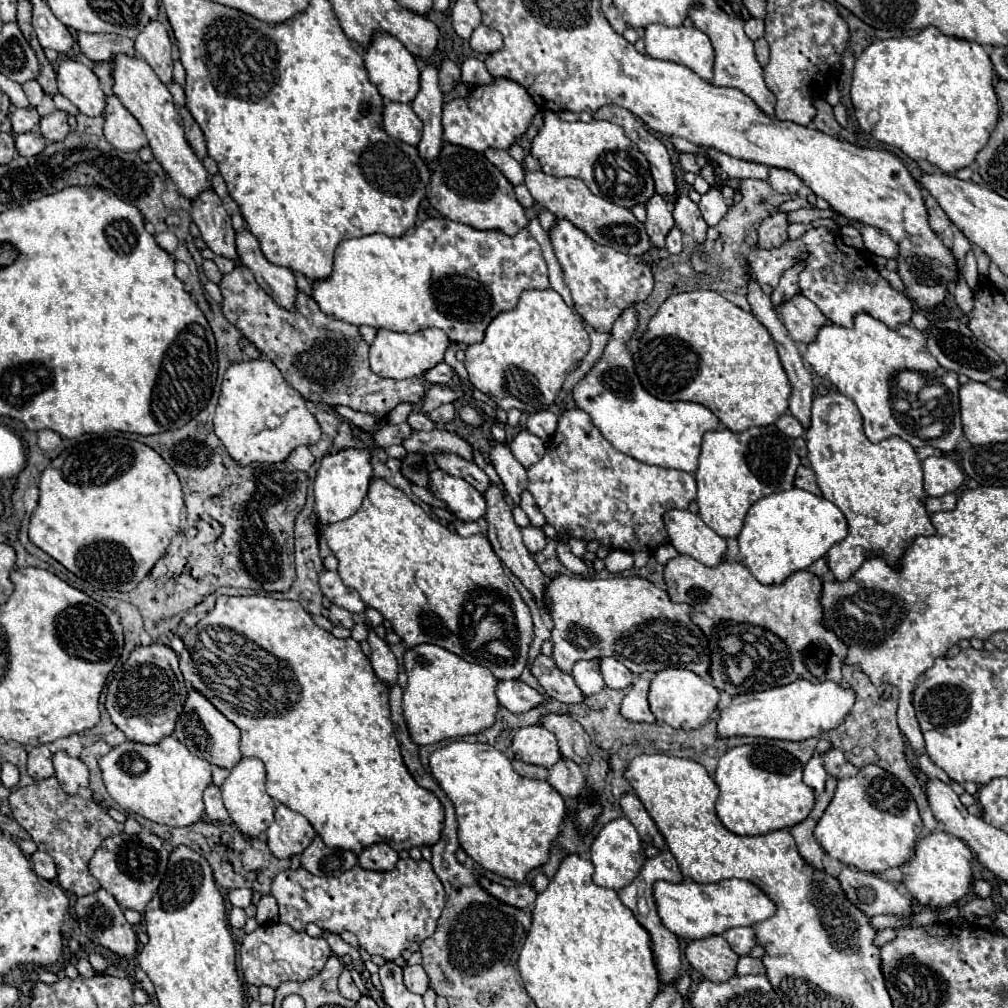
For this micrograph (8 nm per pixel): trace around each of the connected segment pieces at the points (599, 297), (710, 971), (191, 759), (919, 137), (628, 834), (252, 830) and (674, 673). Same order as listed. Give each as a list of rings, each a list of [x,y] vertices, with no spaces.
[[[555,219],[549,237],[555,257],[563,269],[565,285],[571,291],[575,311],[595,331],[611,331],[613,323],[623,315],[625,309],[645,301],[651,295],[653,273],[641,257],[625,255],[611,247],[597,245],[591,237],[587,237],[567,219]]]
[[[721,935],[689,941],[685,957],[693,965],[693,969],[697,969],[709,981],[723,983],[729,981],[733,975],[737,975],[735,967],[739,955],[729,947],[729,943]]]
[[[175,737],[155,745],[125,741],[99,759],[107,793],[131,813],[171,827],[189,827],[203,815],[203,791],[211,785],[211,763],[195,757]]]
[[[927,27],[913,37],[871,43],[855,61],[851,101],[863,131],[881,143],[901,149],[913,161],[927,161],[947,173],[955,173],[975,161],[999,119],[999,105],[993,91],[993,63],[985,49],[973,41],[947,37],[937,27]]]
[[[619,817],[611,823],[607,823],[595,837],[593,845],[590,848],[591,861],[595,865],[595,873],[593,873],[593,883],[599,885],[599,887],[609,887],[609,889],[623,889],[627,883],[631,883],[643,863],[645,863],[645,851],[643,851],[643,845],[641,845],[641,839],[635,831],[635,827],[629,823],[627,817]]]
[[[243,757],[233,769],[231,775],[221,785],[223,803],[229,811],[233,823],[243,831],[243,835],[257,837],[273,823],[275,801],[265,793],[265,765],[255,757]]]
[[[665,669],[655,673],[649,687],[649,705],[659,723],[667,723],[675,729],[695,729],[709,721],[717,709],[719,691],[699,675],[687,669]]]

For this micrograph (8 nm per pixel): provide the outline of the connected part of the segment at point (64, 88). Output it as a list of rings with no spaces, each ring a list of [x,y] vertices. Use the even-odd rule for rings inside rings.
[[[65,59],[57,69],[57,87],[83,115],[97,117],[105,107],[105,93],[99,87],[95,73],[73,59]]]

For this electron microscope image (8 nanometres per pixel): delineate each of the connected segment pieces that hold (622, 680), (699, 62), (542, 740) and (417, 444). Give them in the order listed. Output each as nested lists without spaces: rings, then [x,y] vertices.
[[[607,657],[599,659],[599,669],[605,679],[605,685],[611,689],[625,689],[635,681],[635,675],[615,659],[607,659]]]
[[[653,23],[645,27],[643,41],[649,57],[685,65],[701,79],[711,81],[713,47],[709,37],[697,27],[667,27]]]
[[[541,725],[521,727],[513,737],[511,749],[517,759],[541,767],[553,767],[561,759],[555,735],[551,735],[551,731]]]
[[[433,429],[429,433],[425,431],[413,431],[409,439],[403,441],[403,447],[409,453],[429,453],[429,455],[439,455],[439,453],[455,453],[461,459],[473,461],[473,447],[461,439],[455,433],[443,431],[443,429]]]

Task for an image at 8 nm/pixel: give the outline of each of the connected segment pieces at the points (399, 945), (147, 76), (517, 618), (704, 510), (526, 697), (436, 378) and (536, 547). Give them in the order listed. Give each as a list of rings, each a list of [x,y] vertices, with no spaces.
[[[399,859],[393,871],[367,871],[359,865],[345,871],[339,877],[317,877],[311,875],[307,869],[285,869],[273,877],[271,895],[277,899],[279,905],[279,921],[285,925],[291,925],[295,931],[303,931],[307,923],[315,923],[317,927],[331,931],[331,933],[343,933],[351,931],[357,935],[359,945],[369,955],[381,955],[387,961],[393,961],[401,957],[401,953],[411,943],[421,943],[429,935],[433,935],[437,927],[437,919],[441,915],[441,909],[445,905],[445,891],[441,881],[431,869],[429,861],[413,861],[413,859]]]
[[[117,55],[113,59],[113,79],[115,79],[113,93],[121,99],[123,107],[143,127],[143,131],[149,139],[149,147],[153,151],[153,157],[159,161],[159,165],[163,167],[167,177],[175,183],[177,191],[187,199],[197,199],[203,191],[209,191],[211,189],[209,173],[185,139],[183,119],[173,105],[173,99],[171,99],[171,93],[167,91],[167,85],[163,85],[159,81],[155,71],[143,59],[125,57],[125,55]]]
[[[373,479],[357,513],[345,521],[321,527],[321,537],[339,559],[343,583],[353,587],[365,605],[377,609],[407,647],[433,643],[469,663],[487,667],[495,679],[521,677],[533,641],[531,613],[503,571],[503,563],[493,553],[485,535],[461,537],[431,519],[419,505],[411,503],[387,481]]]
[[[775,425],[751,427],[741,433],[729,429],[709,431],[703,435],[697,479],[697,505],[699,517],[719,537],[735,539],[743,529],[743,521],[751,505],[763,495],[773,495],[793,487],[799,457],[793,449],[793,439],[783,435]]]
[[[499,681],[497,683],[497,701],[511,713],[525,713],[539,703],[543,703],[543,695],[525,685],[523,681]]]
[[[443,361],[443,363],[435,365],[431,371],[427,371],[427,375],[423,379],[429,381],[431,385],[451,385],[453,377],[455,377],[453,369]]]
[[[523,527],[521,529],[521,535],[523,535],[523,543],[525,543],[525,547],[535,555],[535,553],[539,553],[543,547],[545,547],[545,543],[547,543],[547,537],[545,537],[545,533],[539,529],[539,527]]]

